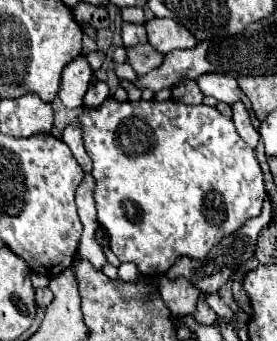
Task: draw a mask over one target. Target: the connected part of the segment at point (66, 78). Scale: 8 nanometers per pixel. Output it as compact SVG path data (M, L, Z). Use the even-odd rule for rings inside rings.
M84 55L76 57L70 65L66 65L66 69L62 71L58 97L62 99L62 103L68 109L82 107L82 99L84 99L84 93L92 81L92 77L94 77L94 73L92 73L90 65L86 63Z

